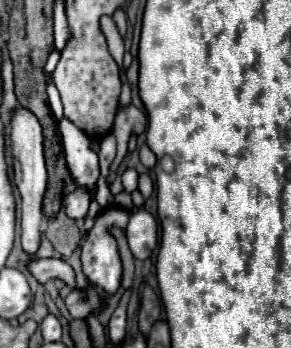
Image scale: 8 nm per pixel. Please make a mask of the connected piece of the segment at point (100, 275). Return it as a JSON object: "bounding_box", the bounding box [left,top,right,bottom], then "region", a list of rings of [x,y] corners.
{"bounding_box":[82,207,128,295],"region":[[[110,207],[106,211],[102,211],[96,221],[94,227],[88,231],[88,237],[82,243],[82,269],[88,277],[88,281],[92,285],[98,285],[106,295],[114,295],[120,287],[122,281],[122,263],[120,263],[120,253],[118,253],[118,245],[116,239],[110,235],[112,227],[120,227],[124,229],[128,223],[128,211],[120,209],[120,207]]]}

